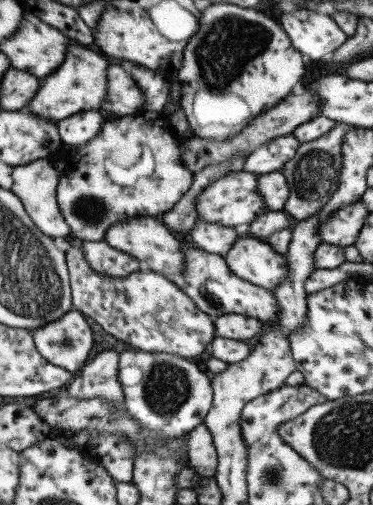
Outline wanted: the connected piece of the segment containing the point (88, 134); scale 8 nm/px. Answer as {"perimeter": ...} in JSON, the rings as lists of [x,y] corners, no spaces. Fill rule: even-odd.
{"perimeter":[[[87,110],[63,119],[57,123],[62,143],[75,148],[92,141],[105,123],[99,110]]]}

